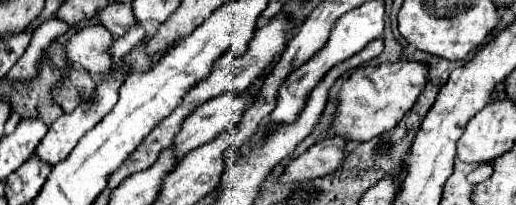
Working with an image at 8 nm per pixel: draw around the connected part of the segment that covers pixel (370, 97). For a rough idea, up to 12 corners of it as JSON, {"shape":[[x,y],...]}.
{"shape":[[421,62],[355,70],[333,136],[367,142],[395,126],[427,82]]}

